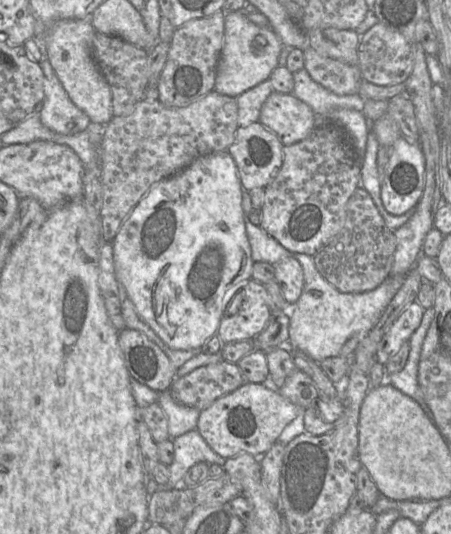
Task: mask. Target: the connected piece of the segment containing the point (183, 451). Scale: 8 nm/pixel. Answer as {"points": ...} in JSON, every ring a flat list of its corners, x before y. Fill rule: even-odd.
{"points":[[197,429,173,438,173,445,174,459,168,466,170,470,168,483,158,485,152,475,145,473,145,486,149,495,155,492,159,486,163,489,174,489,176,486,181,486,187,470,198,462,215,463,223,467,226,461,211,449]]}

